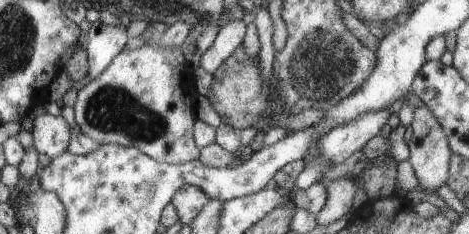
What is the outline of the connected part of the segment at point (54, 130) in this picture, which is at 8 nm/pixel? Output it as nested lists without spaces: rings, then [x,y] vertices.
[[[48,113],[37,116],[33,121],[31,132],[34,148],[50,159],[68,151],[72,131],[63,116]]]

